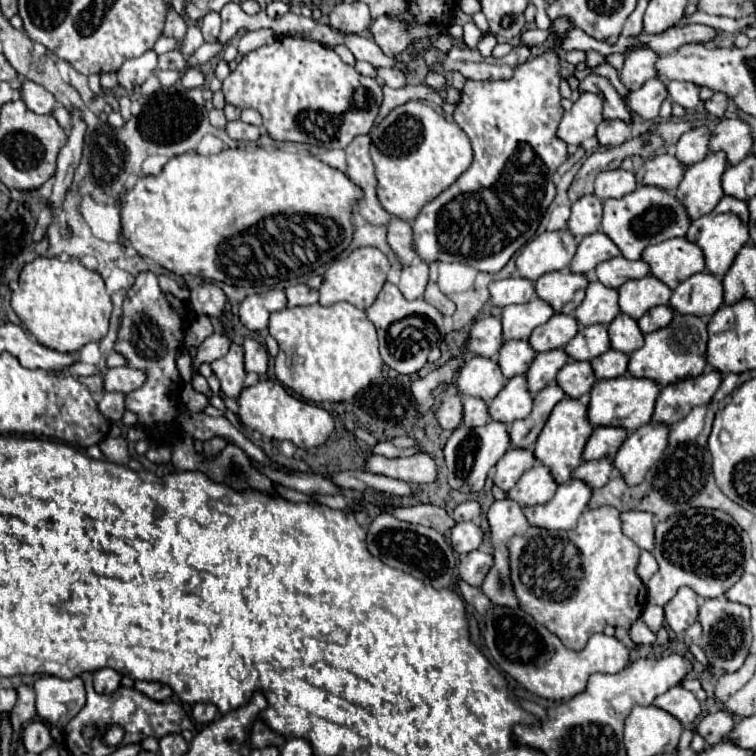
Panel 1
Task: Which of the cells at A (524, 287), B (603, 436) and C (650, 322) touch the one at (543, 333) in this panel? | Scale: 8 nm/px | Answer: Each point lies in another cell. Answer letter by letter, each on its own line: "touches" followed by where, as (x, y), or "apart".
A: apart
B: apart
C: apart

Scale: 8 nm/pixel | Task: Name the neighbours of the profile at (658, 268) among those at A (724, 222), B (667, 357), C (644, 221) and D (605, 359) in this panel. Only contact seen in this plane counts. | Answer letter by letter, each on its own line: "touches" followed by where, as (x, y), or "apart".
A: touches (699, 248)
B: apart
C: touches (658, 243)
D: apart

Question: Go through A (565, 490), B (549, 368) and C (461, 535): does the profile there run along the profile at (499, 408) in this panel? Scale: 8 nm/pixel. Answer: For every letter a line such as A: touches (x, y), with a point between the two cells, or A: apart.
A: apart
B: touches (525, 386)
C: apart

